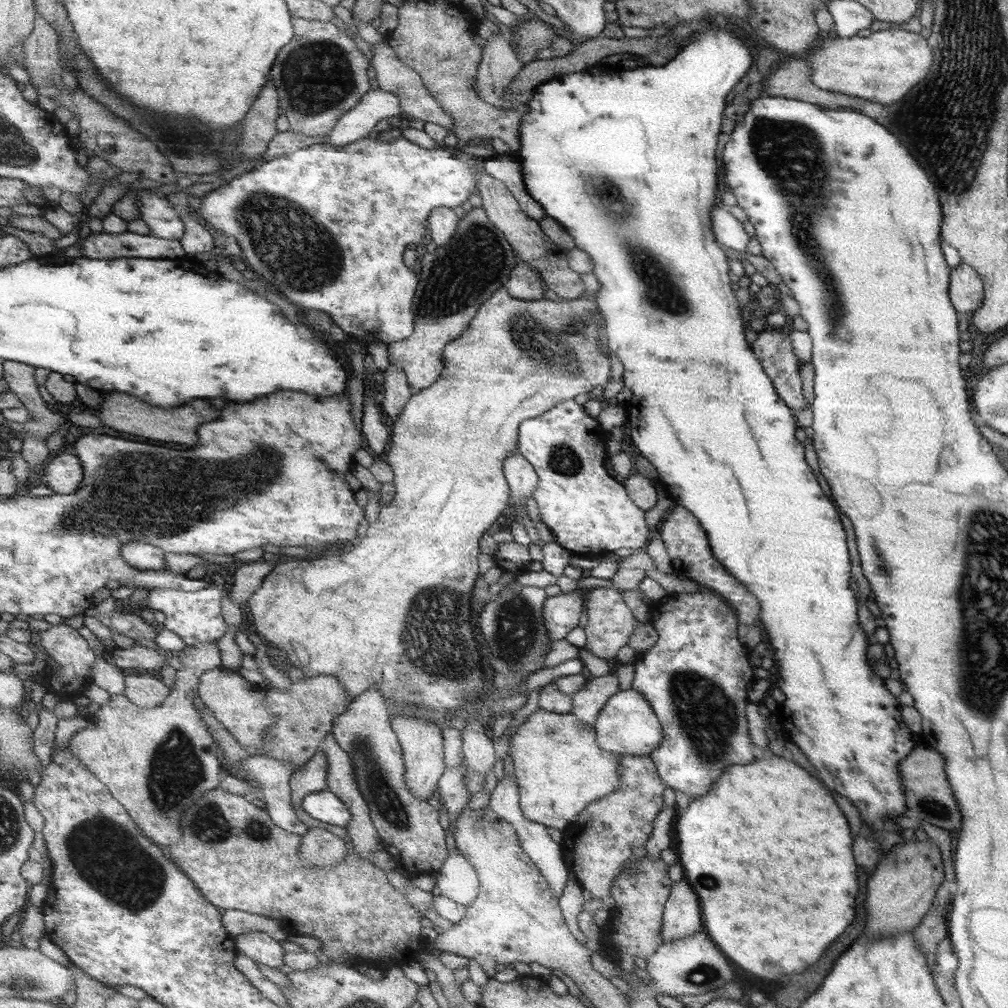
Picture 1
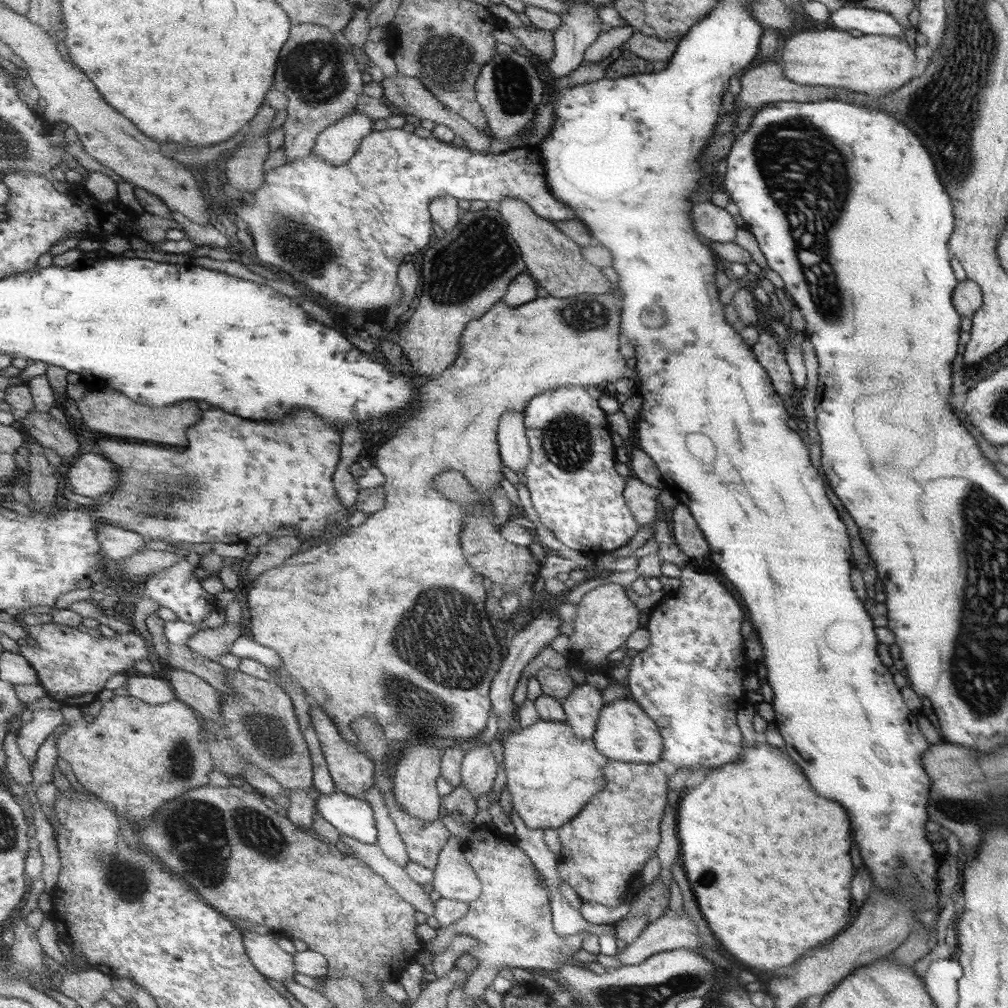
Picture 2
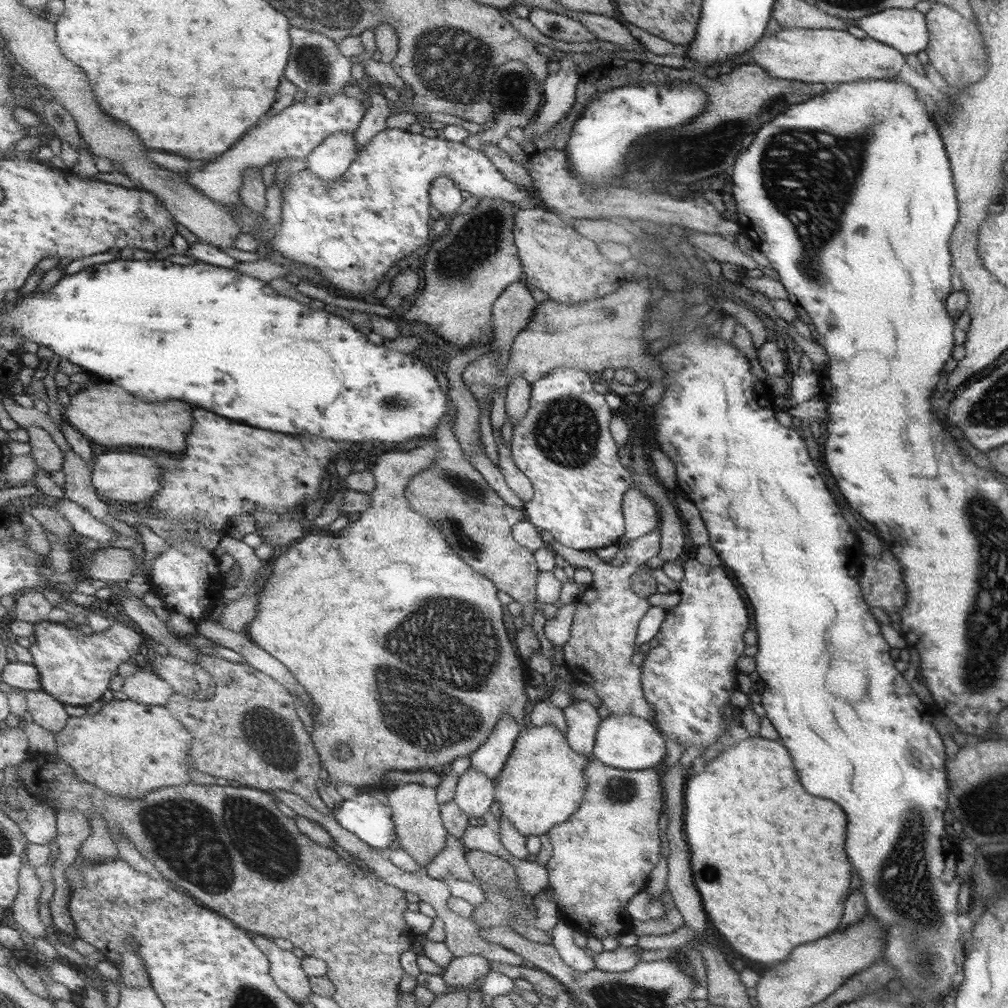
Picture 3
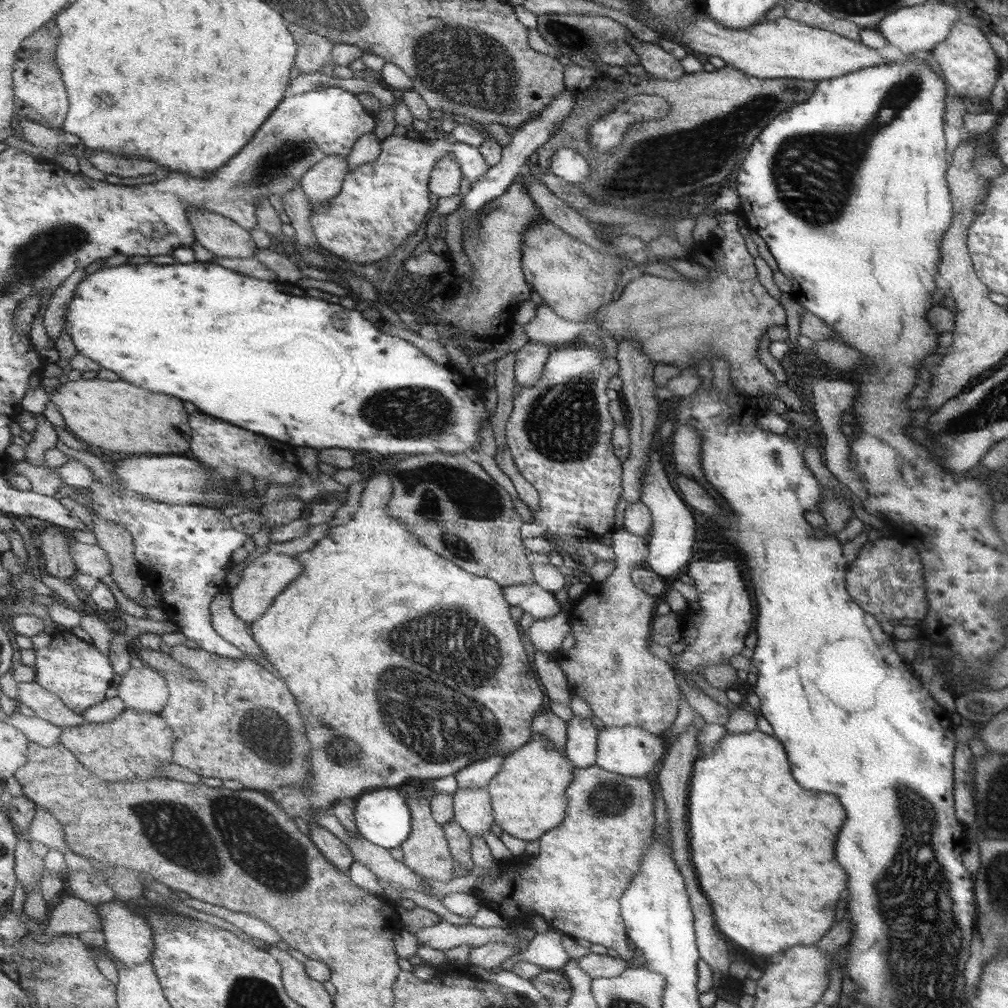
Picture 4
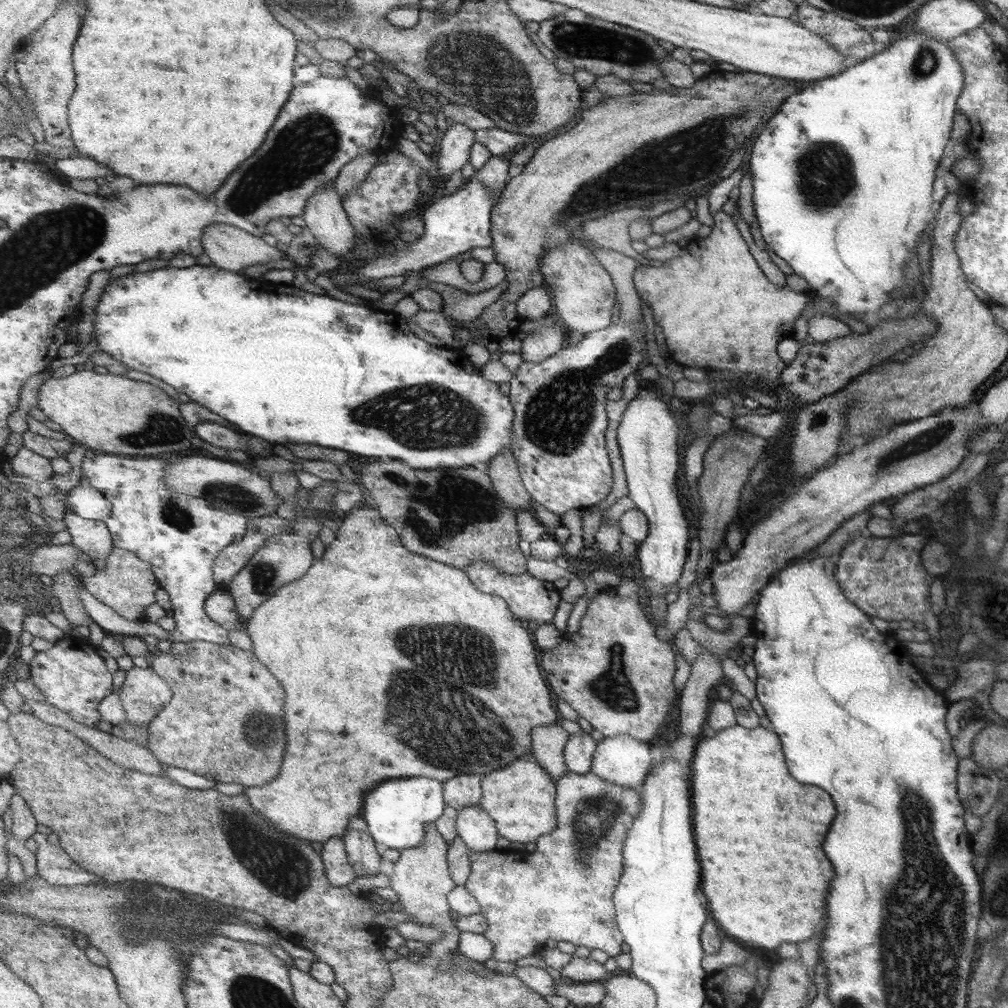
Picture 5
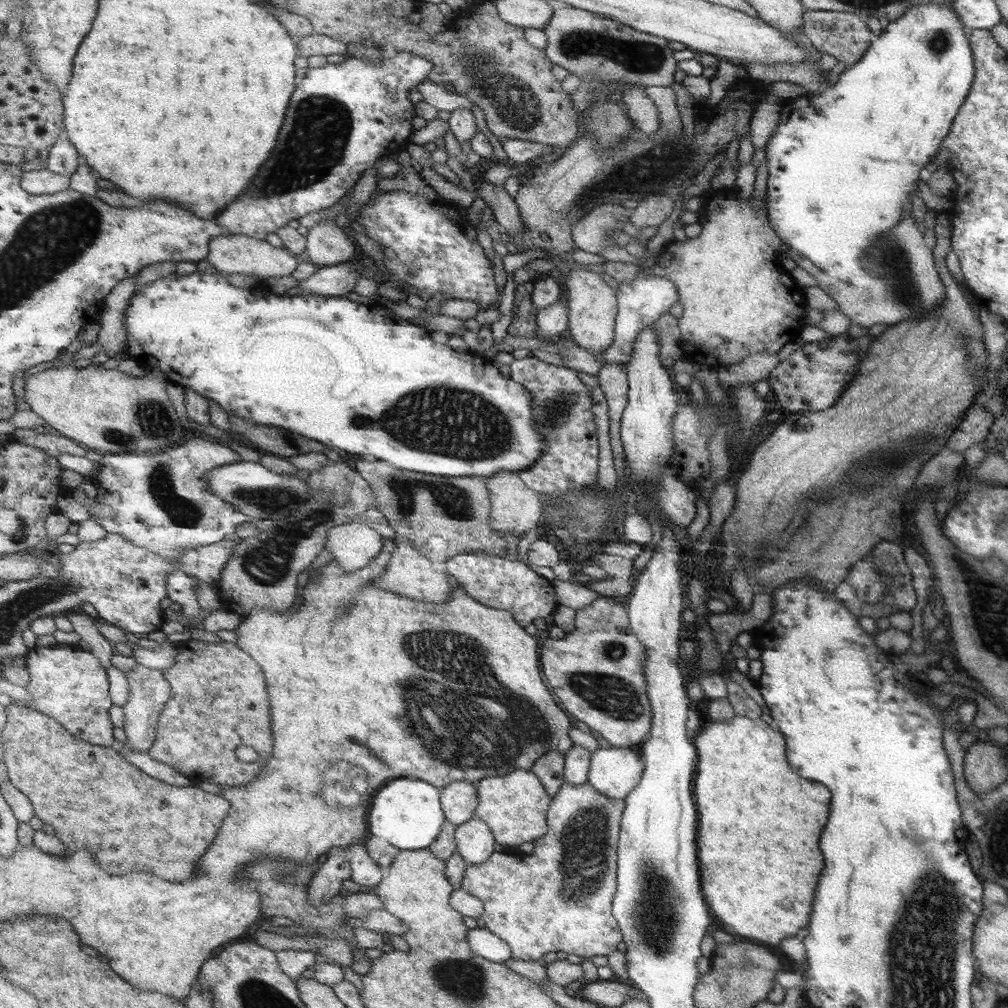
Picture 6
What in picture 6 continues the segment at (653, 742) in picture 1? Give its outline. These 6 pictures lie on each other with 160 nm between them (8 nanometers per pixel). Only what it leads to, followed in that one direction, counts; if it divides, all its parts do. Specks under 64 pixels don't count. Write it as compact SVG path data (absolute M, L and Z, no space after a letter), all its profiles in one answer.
M597 747L590 753L587 782L612 799L624 799L641 780L644 761L631 747Z

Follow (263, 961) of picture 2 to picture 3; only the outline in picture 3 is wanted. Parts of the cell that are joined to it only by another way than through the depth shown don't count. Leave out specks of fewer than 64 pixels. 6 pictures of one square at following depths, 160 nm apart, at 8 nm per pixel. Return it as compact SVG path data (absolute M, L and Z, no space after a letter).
M254 934L252 939L268 956L272 965L272 976L279 989L283 989L297 1003L310 1002L311 984L302 959L291 951L279 948L273 938Z

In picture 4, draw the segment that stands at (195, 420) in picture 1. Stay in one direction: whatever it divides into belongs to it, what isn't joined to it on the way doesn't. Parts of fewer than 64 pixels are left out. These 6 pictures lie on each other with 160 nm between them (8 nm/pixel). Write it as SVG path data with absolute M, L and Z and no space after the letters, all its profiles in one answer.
M83 380L63 384L55 395L49 396L66 422L67 429L84 445L99 446L104 450L125 452L125 454L173 454L190 455L193 430L189 426L190 416L183 406L183 400L165 394L151 394L129 382L117 380Z

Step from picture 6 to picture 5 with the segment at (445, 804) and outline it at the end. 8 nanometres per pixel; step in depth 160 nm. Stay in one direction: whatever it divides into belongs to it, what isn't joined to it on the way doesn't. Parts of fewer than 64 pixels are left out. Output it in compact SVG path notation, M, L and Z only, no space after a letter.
M464 774L449 779L445 787L445 800L459 812L471 805L479 805L483 798L483 782L486 775Z

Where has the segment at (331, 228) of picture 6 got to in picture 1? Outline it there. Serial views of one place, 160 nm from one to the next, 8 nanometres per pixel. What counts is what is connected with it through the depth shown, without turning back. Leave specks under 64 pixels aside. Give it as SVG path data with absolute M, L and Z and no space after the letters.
M381 88L369 91L355 108L338 120L326 142L344 148L347 143L367 138L381 120L403 113L401 103L394 92Z

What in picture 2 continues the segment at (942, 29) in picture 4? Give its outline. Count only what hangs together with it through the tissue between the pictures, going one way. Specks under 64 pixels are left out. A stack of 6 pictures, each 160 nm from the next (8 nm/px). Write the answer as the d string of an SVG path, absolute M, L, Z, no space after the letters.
M842 7L830 13L829 20L838 31L859 30L864 35L887 35L903 40L907 35L896 18L869 8Z

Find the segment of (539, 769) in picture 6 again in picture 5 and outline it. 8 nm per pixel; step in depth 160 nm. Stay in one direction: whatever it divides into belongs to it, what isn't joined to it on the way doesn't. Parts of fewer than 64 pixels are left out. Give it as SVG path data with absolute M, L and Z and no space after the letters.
M558 722L557 724L537 727L533 731L533 754L541 768L556 782L564 775L564 746L567 733Z

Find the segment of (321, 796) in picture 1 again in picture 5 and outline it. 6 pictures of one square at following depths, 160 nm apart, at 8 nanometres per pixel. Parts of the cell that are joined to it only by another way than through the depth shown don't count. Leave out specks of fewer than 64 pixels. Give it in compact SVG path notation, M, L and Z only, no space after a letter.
M407 777L405 780L389 780L381 784L377 790L368 794L361 812L371 837L377 843L398 852L421 846L428 824L435 823L444 814L445 787L446 783L442 780L425 777Z

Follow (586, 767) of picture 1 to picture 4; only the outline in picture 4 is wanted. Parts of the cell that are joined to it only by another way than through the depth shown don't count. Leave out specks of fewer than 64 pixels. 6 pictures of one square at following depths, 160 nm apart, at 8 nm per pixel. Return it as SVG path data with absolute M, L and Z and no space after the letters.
M535 733L523 748L506 756L499 774L488 784L493 798L496 824L502 831L520 840L540 841L542 835L563 822L568 799L565 796L572 782L572 761L561 754L551 741Z

